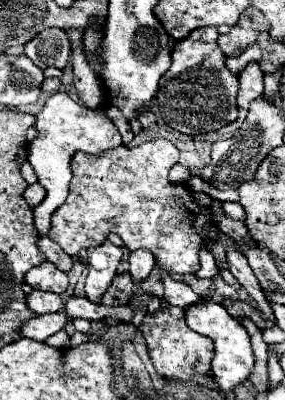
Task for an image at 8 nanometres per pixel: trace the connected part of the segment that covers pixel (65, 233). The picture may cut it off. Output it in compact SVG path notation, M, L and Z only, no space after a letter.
M155 139L155 141L147 141L141 143L139 147L115 147L105 151L101 157L95 155L87 155L87 153L77 153L73 155L71 161L71 169L73 169L73 179L71 179L71 189L69 189L69 197L67 201L53 213L51 217L51 229L49 229L49 239L53 239L55 243L61 245L61 249L75 257L77 251L81 247L91 247L91 245L101 245L107 233L117 233L125 247L129 251L135 249L149 249L155 255L155 267L151 271L151 275L145 281L135 283L131 279L129 272L117 274L111 284L111 287L105 291L105 295L101 297L101 303L109 307L121 307L127 305L129 301L133 301L133 297L141 297L147 293L149 287L161 289L163 287L163 275L175 275L175 273L195 273L199 269L199 251L207 249L213 257L219 269L227 269L227 251L225 247L233 245L237 251L243 249L241 243L237 243L235 239L231 239L229 235L225 235L223 231L217 229L217 239L211 237L211 229L217 227L215 215L211 207L203 207L195 201L193 191L185 185L185 183L171 183L169 181L169 171L171 167L177 163L179 159L179 151L175 149L175 145L167 139Z

